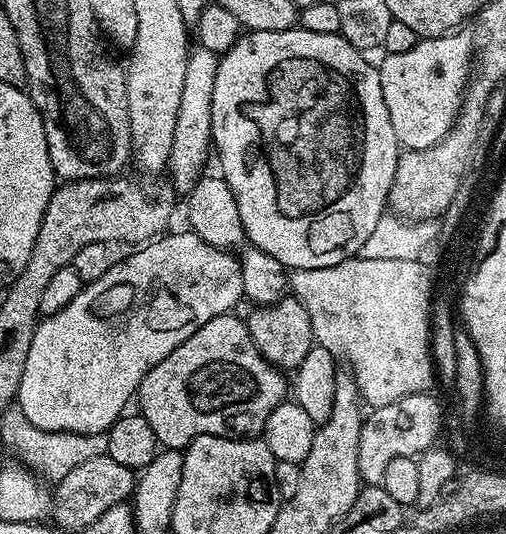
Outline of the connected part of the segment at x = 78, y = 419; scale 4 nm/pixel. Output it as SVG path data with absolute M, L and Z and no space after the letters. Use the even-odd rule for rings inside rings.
M190 230L173 232L142 245L124 260L116 259L109 274L97 278L97 282L84 284L65 310L43 316L36 324L17 397L18 411L33 426L46 432L76 432L82 436L106 433L111 423L124 415L123 407L130 400L132 403L145 374L161 358L169 358L205 322L214 316L228 315L234 309L231 307L244 299L239 262L230 251L209 246L209 242Z

